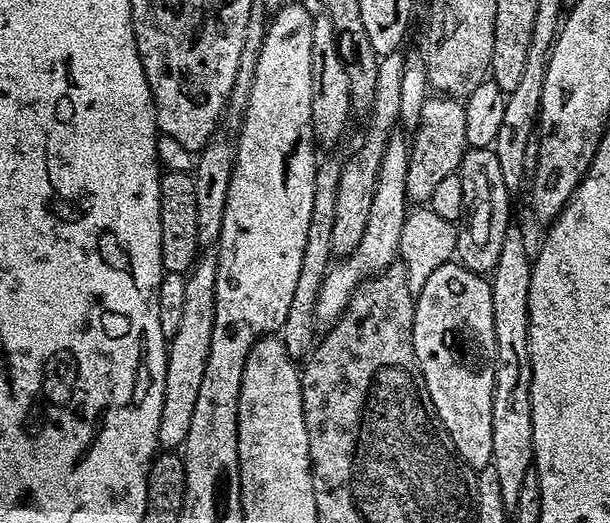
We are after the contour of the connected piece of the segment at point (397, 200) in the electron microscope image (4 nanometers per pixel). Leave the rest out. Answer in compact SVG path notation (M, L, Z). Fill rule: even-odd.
M394 130L389 136L387 150L383 150L383 162L379 162L379 182L375 182L375 198L367 217L367 227L363 230L363 239L350 256L338 259L323 278L323 286L315 302L313 315L318 325L328 330L336 324L343 314L351 294L364 280L388 268L398 259L401 251L403 222L411 211L411 201L407 194L407 166L409 165L410 141L400 131Z

